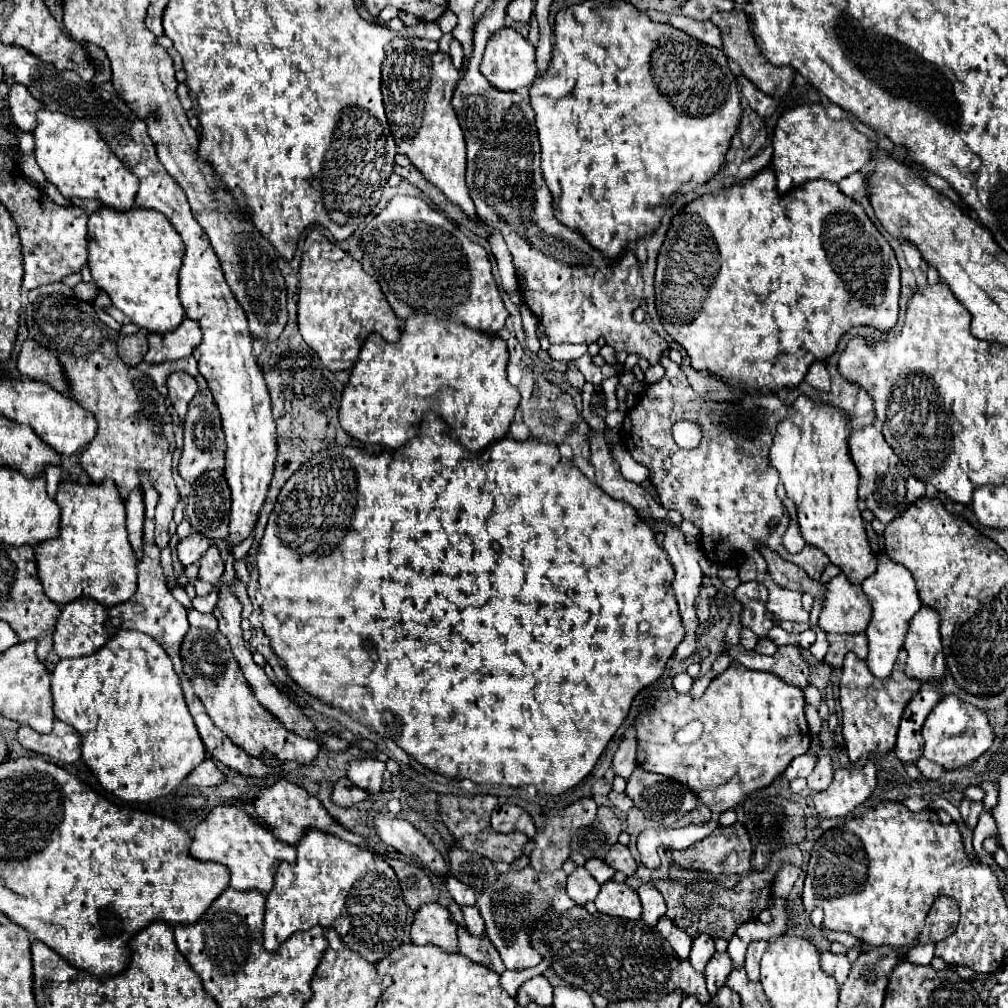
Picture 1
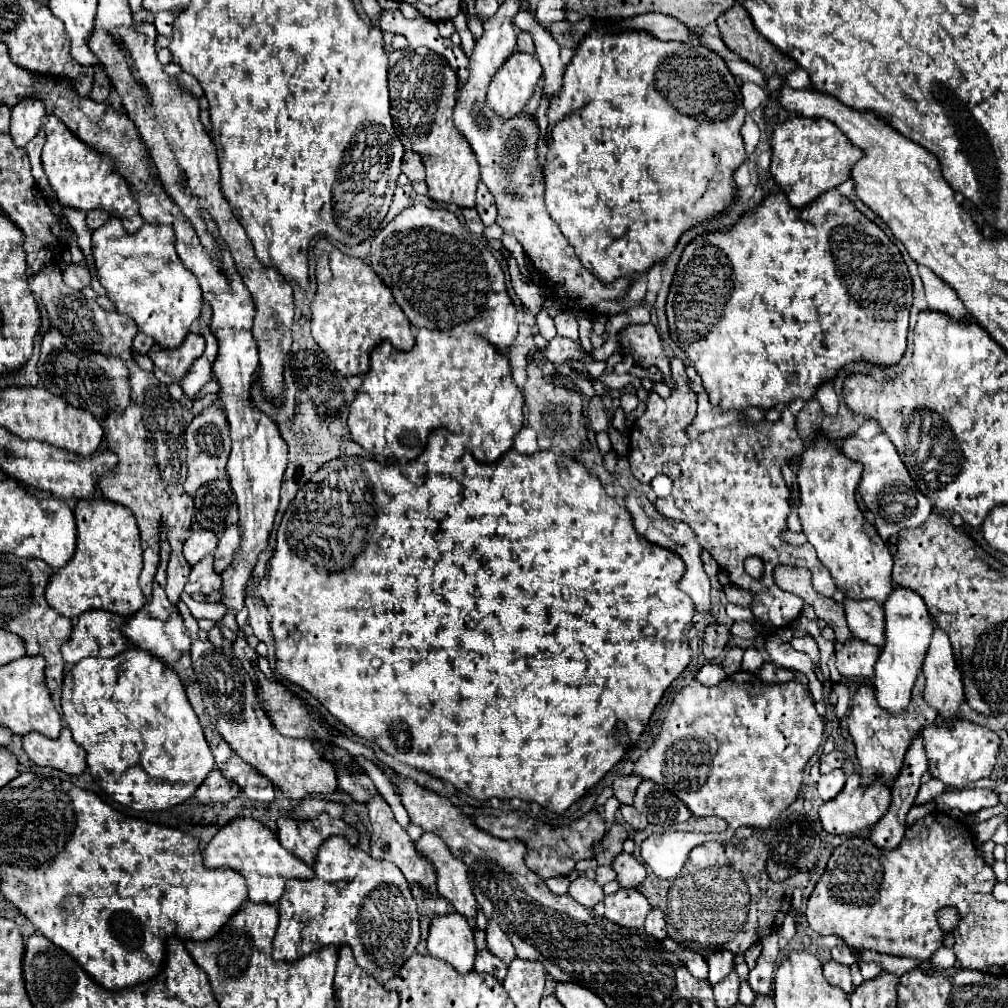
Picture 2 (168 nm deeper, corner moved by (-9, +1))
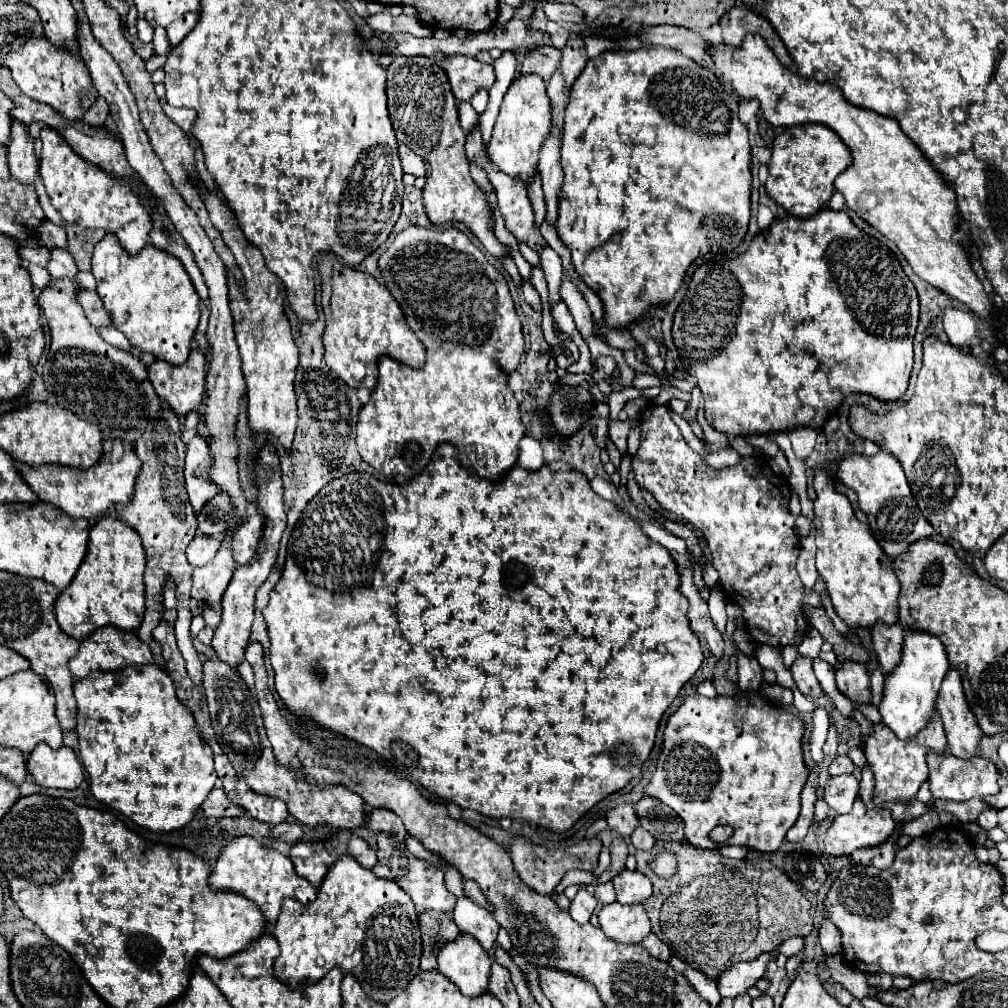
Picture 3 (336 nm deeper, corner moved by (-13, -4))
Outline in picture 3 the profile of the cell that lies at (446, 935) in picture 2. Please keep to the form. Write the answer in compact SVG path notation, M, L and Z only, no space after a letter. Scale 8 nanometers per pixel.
M462 933L456 941L446 943L438 953L438 971L470 999L486 993L490 965L490 955L466 933Z

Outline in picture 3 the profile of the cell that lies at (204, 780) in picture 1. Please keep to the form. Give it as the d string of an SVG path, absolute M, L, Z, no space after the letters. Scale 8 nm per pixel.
M212 789L200 811L204 817L240 817L244 813L238 805L232 805L228 801L222 789Z

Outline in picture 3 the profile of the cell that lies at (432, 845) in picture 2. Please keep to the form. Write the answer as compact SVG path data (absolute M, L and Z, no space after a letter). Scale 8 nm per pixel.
M468 897L458 899L452 917L458 929L466 935L472 935L482 945L484 951L492 951L496 947L496 935L500 925L486 909L478 907L472 899Z

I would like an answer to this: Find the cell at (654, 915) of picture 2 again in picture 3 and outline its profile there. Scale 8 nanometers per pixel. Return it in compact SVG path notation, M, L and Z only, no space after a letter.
M650 933L650 935L642 941L642 947L644 947L654 959L660 959L660 961L668 961L668 959L672 957L670 947L668 947L664 941L660 941L654 933Z

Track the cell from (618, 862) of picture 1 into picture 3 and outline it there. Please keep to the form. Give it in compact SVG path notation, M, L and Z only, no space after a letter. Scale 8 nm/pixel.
M622 871L614 879L616 889L616 901L618 903L642 903L652 895L652 883L648 877L644 877L638 871Z

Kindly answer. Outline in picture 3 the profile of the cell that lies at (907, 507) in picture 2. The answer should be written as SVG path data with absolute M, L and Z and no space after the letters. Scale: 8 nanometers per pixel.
M878 451L878 455L874 455L874 457L864 457L864 455L844 457L838 465L836 477L846 487L856 491L858 507L866 513L868 527L870 527L874 539L878 541L878 545L890 559L896 559L898 555L906 553L910 543L932 535L932 531L934 531L932 525L922 517L922 513L916 505L916 499L910 491L910 485L906 481L906 475L890 453Z

